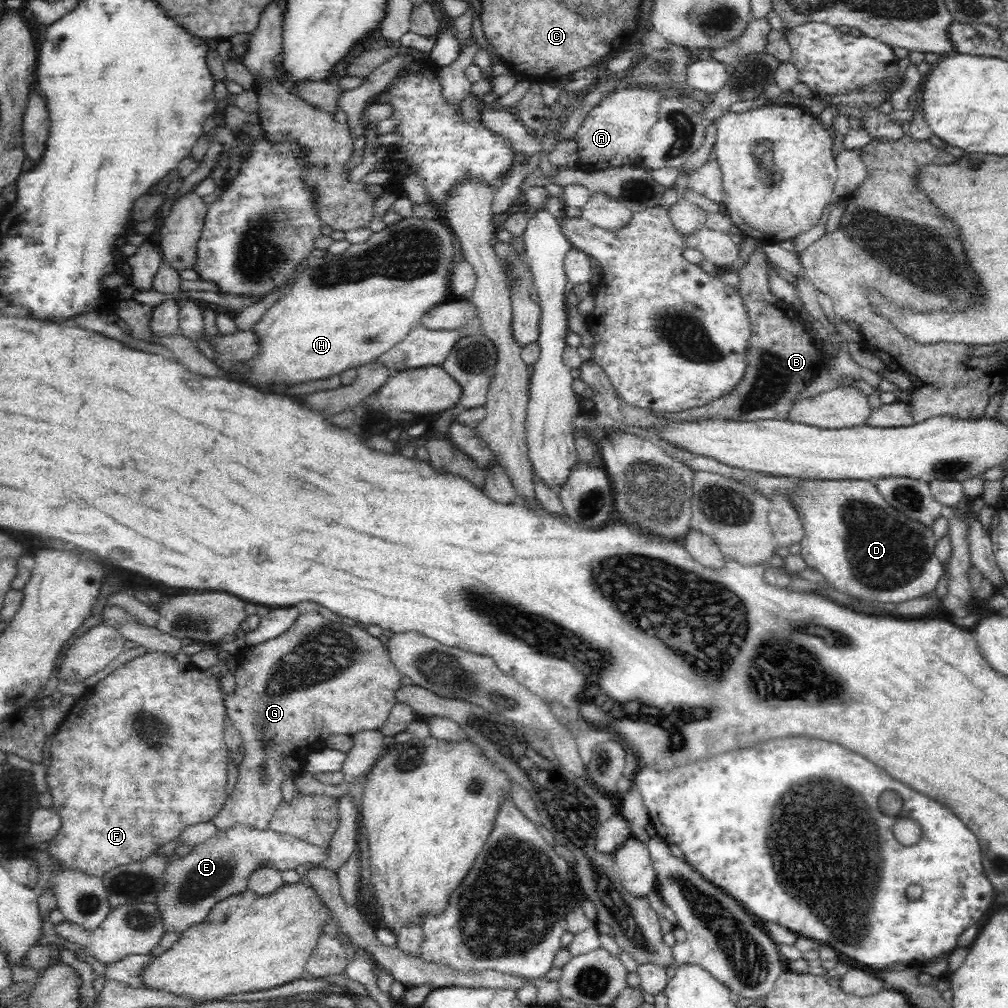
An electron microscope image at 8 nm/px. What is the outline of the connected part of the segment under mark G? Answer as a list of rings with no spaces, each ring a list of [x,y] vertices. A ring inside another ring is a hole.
[[[318,612],[302,613],[284,634],[254,646],[247,645],[236,655],[236,687],[233,693],[224,697],[226,716],[242,737],[244,758],[237,766],[238,777],[233,791],[211,821],[218,831],[237,823],[266,830],[277,803],[283,799],[282,780],[300,772],[311,752],[326,748],[325,742],[330,735],[352,736],[358,731],[378,730],[397,703],[395,695],[402,686],[403,674],[396,669],[389,650],[378,637],[356,626],[327,619]]]

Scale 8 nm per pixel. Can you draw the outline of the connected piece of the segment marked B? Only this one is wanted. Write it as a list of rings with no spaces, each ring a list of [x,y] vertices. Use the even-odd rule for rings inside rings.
[[[757,246],[756,250],[740,268],[738,275],[740,276],[739,285],[736,290],[742,296],[741,300],[749,316],[749,339],[745,347],[745,373],[736,383],[728,394],[712,399],[712,402],[705,403],[704,406],[691,408],[680,411],[678,414],[667,414],[672,419],[736,419],[744,422],[758,421],[761,419],[776,421],[788,421],[788,413],[792,405],[798,402],[796,396],[803,390],[808,388],[812,379],[818,374],[823,364],[823,354],[812,343],[806,330],[804,321],[798,312],[784,301],[776,298],[770,291],[768,285],[769,268],[766,267],[767,256],[764,254],[763,247]]]

